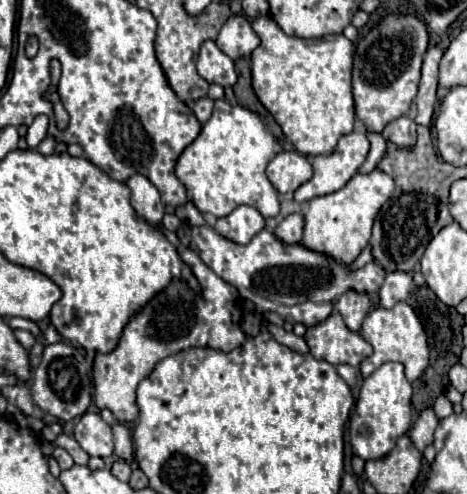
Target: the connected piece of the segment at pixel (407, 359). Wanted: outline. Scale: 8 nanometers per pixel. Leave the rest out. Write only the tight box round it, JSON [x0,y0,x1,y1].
[360,302,428,382]

